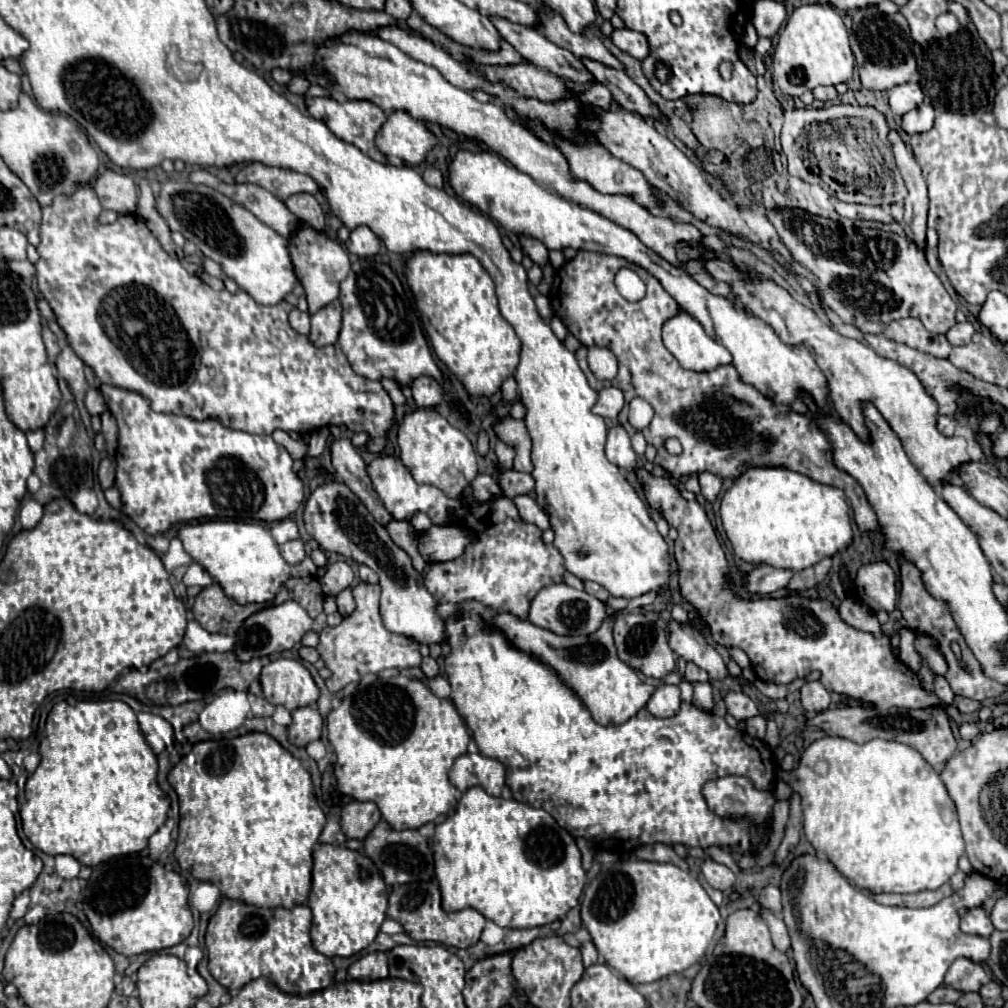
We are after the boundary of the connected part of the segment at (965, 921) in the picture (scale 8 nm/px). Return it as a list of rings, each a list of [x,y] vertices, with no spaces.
[[[972,907],[960,917],[960,929],[970,935],[988,937],[994,931],[994,925],[990,923],[990,915],[982,907]]]

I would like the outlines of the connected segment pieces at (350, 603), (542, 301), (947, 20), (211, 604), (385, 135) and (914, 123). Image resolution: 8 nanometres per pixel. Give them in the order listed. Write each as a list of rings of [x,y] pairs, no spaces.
[[[344,589],[336,595],[336,605],[338,605],[338,613],[342,617],[348,617],[354,609],[356,609],[356,603],[354,603],[354,597],[352,597],[352,589]]]
[[[538,295],[538,297],[536,297],[536,307],[538,307],[538,313],[542,315],[542,319],[544,319],[544,321],[550,321],[550,319],[552,319],[554,311],[552,311],[550,301],[548,301],[548,297],[546,297],[546,295]]]
[[[948,11],[948,13],[938,15],[936,27],[938,27],[938,33],[940,33],[940,35],[954,35],[954,33],[958,33],[958,29],[960,29],[962,25],[960,25],[958,17]]]
[[[212,583],[198,593],[192,613],[208,633],[236,635],[238,627],[242,627],[250,615],[258,613],[258,605],[232,603],[224,597],[222,587],[218,583]]]
[[[404,111],[388,115],[388,121],[376,135],[376,147],[382,155],[398,157],[408,165],[418,165],[434,145],[436,137],[426,125]]]
[[[920,105],[914,111],[908,111],[906,115],[902,115],[902,129],[908,135],[920,133],[920,131],[928,131],[934,123],[934,109],[930,105]]]

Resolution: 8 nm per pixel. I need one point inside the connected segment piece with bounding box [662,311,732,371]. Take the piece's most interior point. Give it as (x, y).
(683, 336)

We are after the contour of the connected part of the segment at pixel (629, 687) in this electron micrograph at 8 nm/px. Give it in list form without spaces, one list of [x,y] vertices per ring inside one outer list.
[[[508,613],[496,615],[488,623],[502,629],[510,643],[514,643],[518,649],[550,665],[560,675],[560,679],[564,679],[564,683],[568,683],[576,691],[576,695],[592,713],[594,721],[600,725],[626,723],[648,703],[650,695],[654,693],[652,685],[640,681],[636,673],[618,659],[612,639],[612,619],[606,619],[602,627],[588,637],[562,637],[548,629],[536,627],[530,621],[520,621],[518,617]]]

